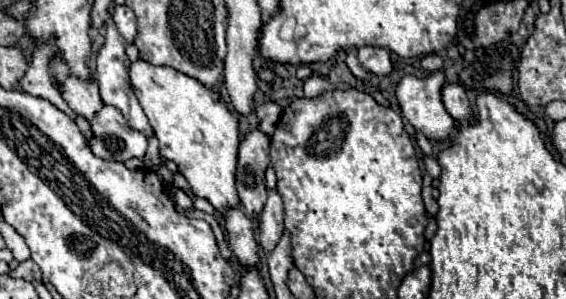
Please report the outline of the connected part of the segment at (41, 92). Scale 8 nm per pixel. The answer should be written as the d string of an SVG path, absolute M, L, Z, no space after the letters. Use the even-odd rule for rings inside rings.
M46 41L46 47L40 47L40 51L34 51L30 69L24 75L24 79L20 81L20 89L30 95L48 99L52 105L62 109L72 119L76 117L76 113L62 99L60 91L52 85L52 79L50 79L50 41Z

